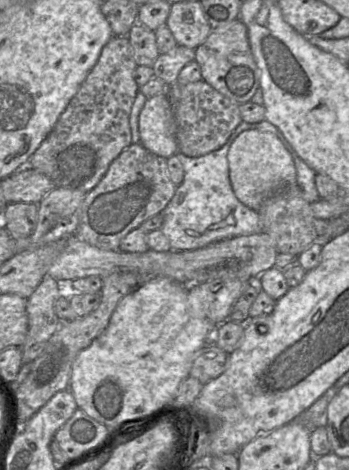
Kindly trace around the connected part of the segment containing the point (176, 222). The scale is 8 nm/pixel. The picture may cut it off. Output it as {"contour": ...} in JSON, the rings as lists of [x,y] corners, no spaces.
{"contour":[[[267,120],[258,123],[242,121],[232,132],[227,142],[218,150],[199,157],[189,157],[181,152],[176,156],[183,170],[183,182],[176,187],[175,194],[159,214],[163,217],[160,230],[168,238],[174,251],[190,251],[221,240],[262,232],[261,214],[245,206],[235,196],[229,178],[228,151],[236,137],[245,130],[257,129],[275,134],[291,154],[297,173],[297,184],[309,203],[320,199],[315,184],[316,172],[296,153],[282,132]]]}

